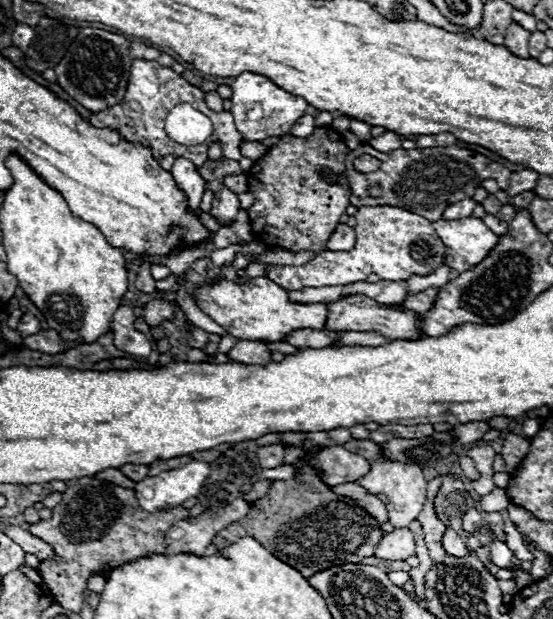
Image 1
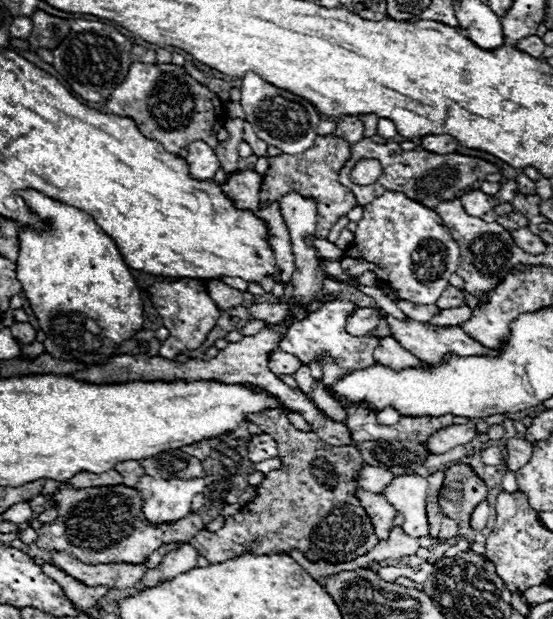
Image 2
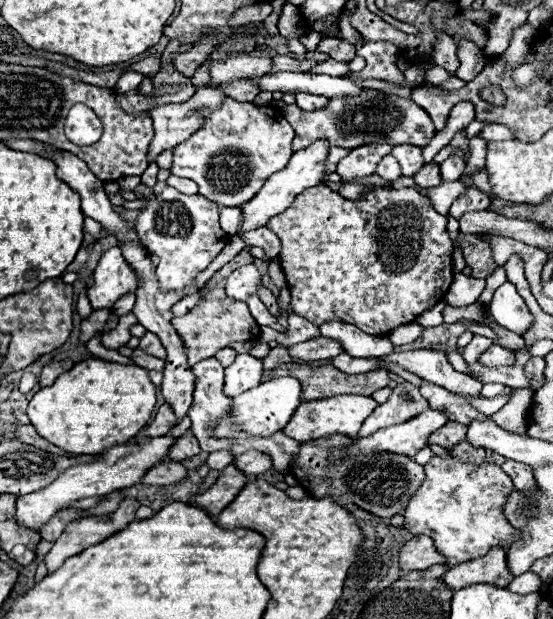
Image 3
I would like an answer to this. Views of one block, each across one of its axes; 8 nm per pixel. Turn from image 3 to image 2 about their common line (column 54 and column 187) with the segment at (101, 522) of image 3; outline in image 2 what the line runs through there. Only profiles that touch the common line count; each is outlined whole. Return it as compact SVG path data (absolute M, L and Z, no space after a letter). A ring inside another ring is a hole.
M182 542L176 550L170 550L166 552L164 560L158 564L158 568L154 570L148 570L144 574L144 578L140 580L142 586L154 586L158 584L160 580L166 580L166 578L174 578L190 568L196 566L196 558L198 558L198 552L196 548L190 544L190 542Z

